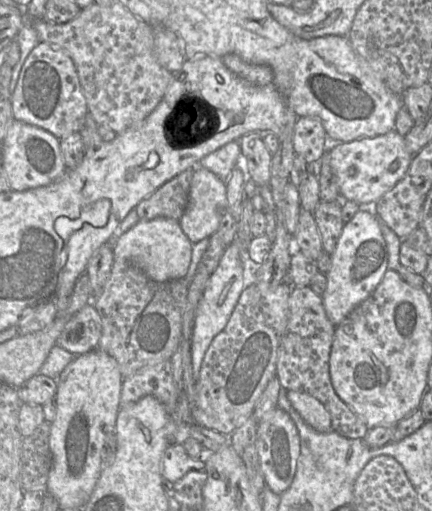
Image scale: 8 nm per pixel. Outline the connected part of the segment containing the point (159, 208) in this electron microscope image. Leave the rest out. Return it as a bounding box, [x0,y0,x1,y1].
[135,167,194,221]

